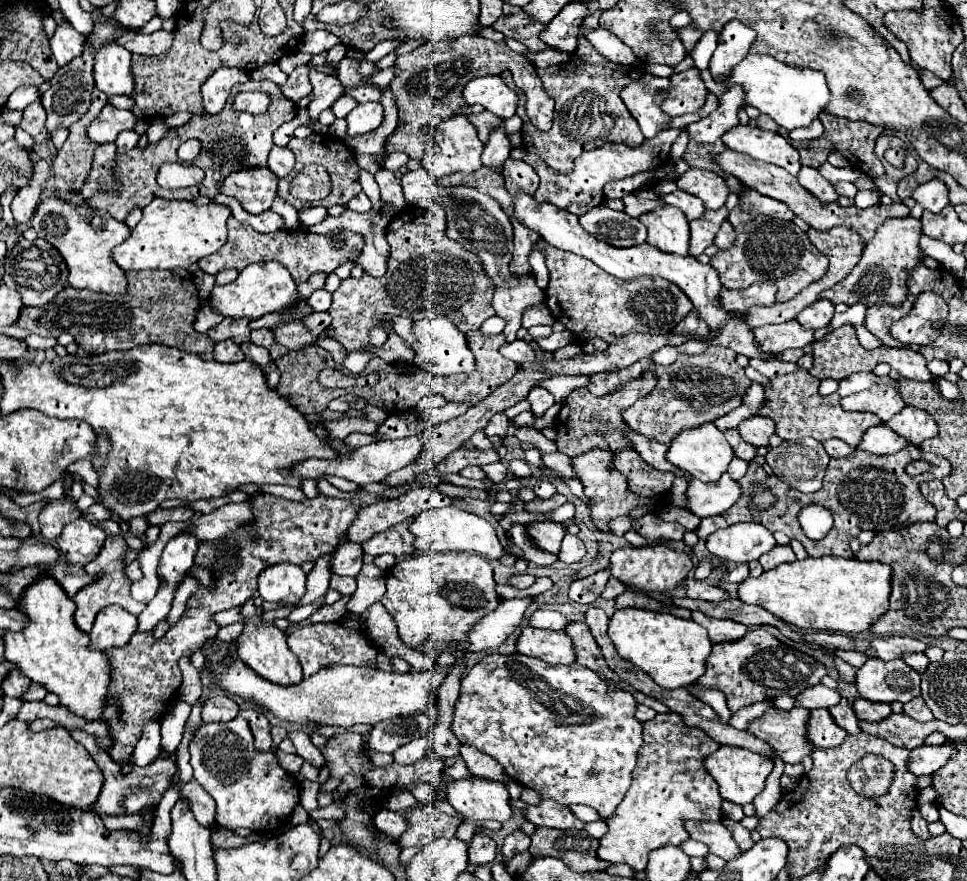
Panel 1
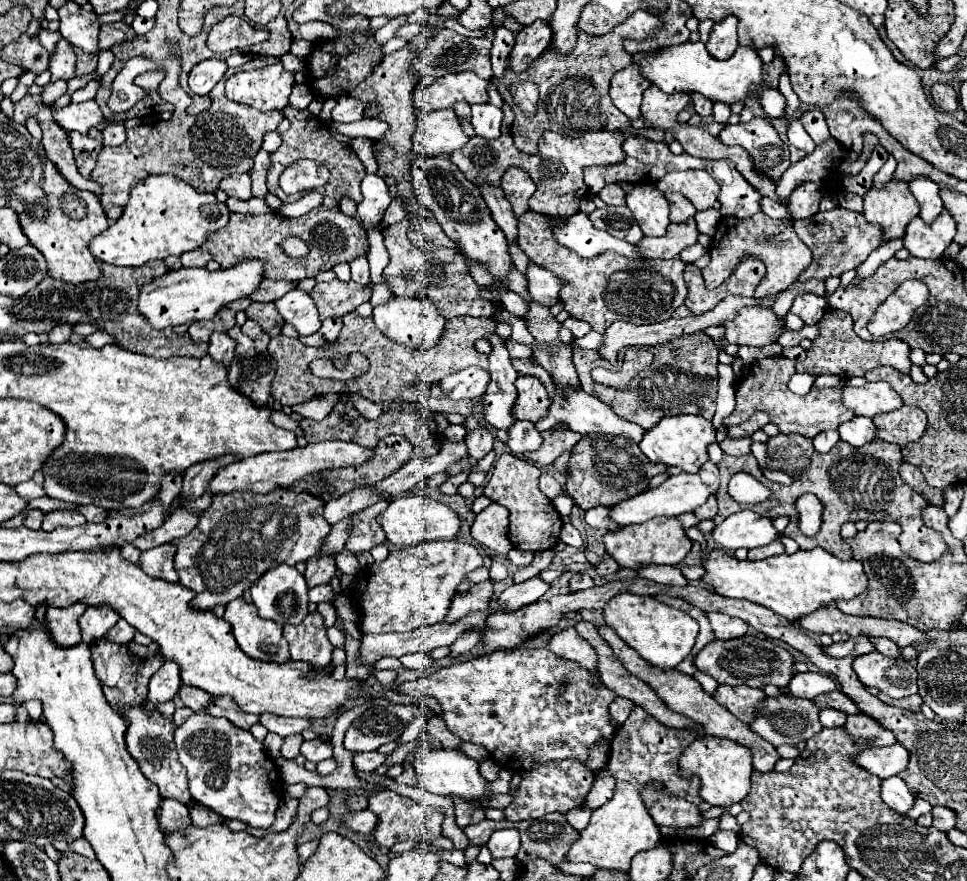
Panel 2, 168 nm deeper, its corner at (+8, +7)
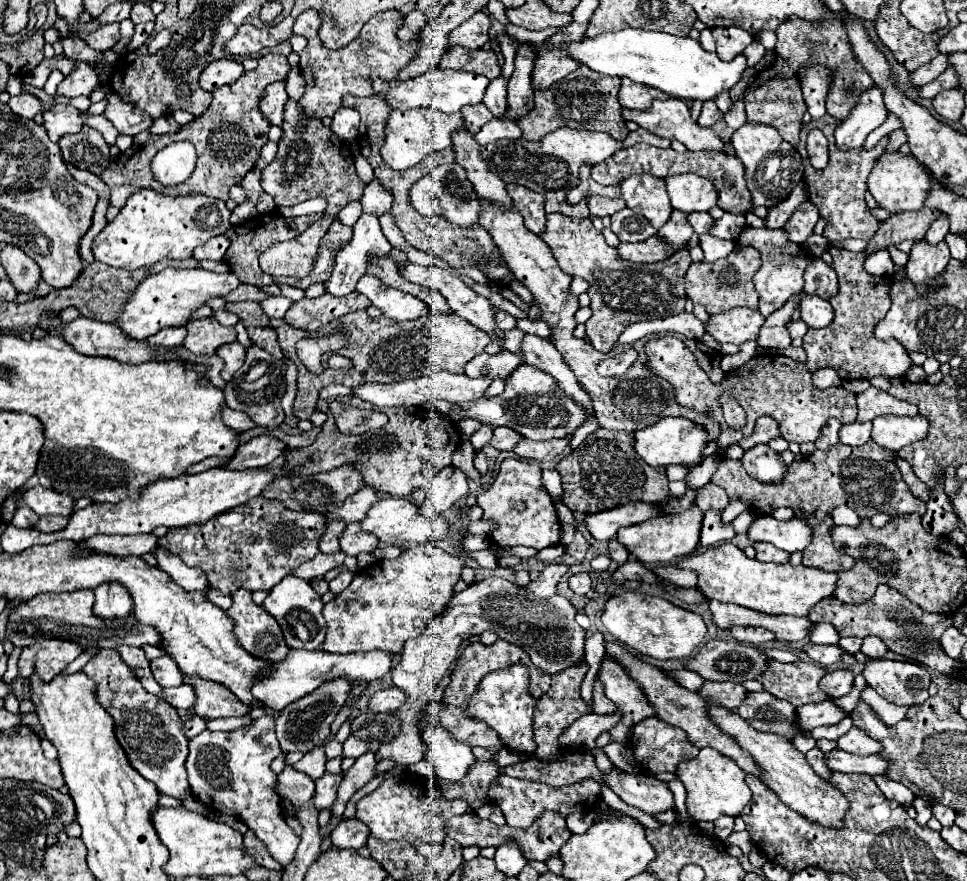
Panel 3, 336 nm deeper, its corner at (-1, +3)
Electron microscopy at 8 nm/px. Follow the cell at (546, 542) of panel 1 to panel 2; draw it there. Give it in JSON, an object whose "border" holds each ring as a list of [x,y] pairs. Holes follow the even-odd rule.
{"border":[[[509,452],[501,454],[499,460],[493,466],[493,474],[489,482],[483,488],[483,496],[487,496],[491,502],[501,504],[509,508],[509,540],[513,542],[515,548],[519,550],[549,550],[559,542],[559,532],[561,532],[561,516],[553,508],[551,500],[545,498],[539,490],[539,477],[541,471],[529,460],[517,458]]]}

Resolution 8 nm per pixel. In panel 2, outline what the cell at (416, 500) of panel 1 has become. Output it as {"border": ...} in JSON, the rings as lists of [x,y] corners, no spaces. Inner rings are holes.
{"border":[[[351,518],[337,522],[337,524],[331,528],[331,532],[329,532],[329,536],[327,536],[323,548],[319,550],[319,556],[321,556],[321,554],[323,554],[323,556],[339,554],[339,552],[343,550],[343,546],[345,546],[347,538],[349,538],[349,528],[351,528]]]}

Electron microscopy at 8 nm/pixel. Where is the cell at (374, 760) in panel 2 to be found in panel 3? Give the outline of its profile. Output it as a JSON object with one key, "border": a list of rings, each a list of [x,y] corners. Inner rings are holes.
{"border":[[[366,752],[362,754],[356,764],[346,770],[342,774],[342,782],[340,782],[340,788],[338,788],[338,798],[336,798],[336,804],[332,806],[332,814],[334,816],[342,816],[344,810],[346,810],[346,804],[348,800],[362,788],[366,786],[372,778],[376,776],[376,758],[372,752]]]}

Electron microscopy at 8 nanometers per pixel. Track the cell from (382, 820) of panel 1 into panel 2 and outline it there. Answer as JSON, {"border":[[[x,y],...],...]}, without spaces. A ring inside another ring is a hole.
{"border":[[[361,810],[361,812],[347,812],[343,814],[341,822],[345,824],[345,828],[357,832],[357,834],[371,834],[375,824],[377,824],[377,816],[373,812],[367,812],[367,810]]]}

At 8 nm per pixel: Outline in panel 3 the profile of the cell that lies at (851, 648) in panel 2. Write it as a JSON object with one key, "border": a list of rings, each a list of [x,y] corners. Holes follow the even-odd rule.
{"border":[[[808,644],[804,652],[820,666],[830,668],[830,666],[840,666],[842,656],[846,654],[838,644],[828,644],[828,646],[818,646],[818,644]]]}

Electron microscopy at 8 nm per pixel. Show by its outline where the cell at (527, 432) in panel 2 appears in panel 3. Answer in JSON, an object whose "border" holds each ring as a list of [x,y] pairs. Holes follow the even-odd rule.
{"border":[[[494,428],[494,436],[490,440],[490,444],[498,450],[514,450],[516,444],[522,440],[522,436],[516,436],[516,432],[512,432],[512,428]]]}

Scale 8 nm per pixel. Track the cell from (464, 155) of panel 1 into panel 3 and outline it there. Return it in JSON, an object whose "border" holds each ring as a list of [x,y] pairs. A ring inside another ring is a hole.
{"border":[[[416,108],[416,110],[394,110],[388,118],[386,126],[386,142],[382,146],[382,158],[394,170],[406,170],[422,162],[430,152],[452,148],[452,136],[464,130],[464,118],[460,112],[456,114],[440,114],[432,108]]]}

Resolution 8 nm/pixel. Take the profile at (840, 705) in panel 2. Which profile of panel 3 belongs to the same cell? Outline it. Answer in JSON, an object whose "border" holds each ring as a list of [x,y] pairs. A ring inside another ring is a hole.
{"border":[[[832,698],[818,702],[818,704],[806,704],[798,708],[798,722],[804,732],[810,732],[816,726],[830,726],[840,722],[844,716],[848,716]]]}

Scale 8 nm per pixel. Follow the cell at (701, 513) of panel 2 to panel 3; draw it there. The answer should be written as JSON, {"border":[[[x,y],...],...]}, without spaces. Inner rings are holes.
{"border":[[[708,482],[706,486],[698,488],[698,500],[696,500],[696,506],[700,506],[702,512],[708,512],[708,510],[718,510],[718,512],[724,512],[726,506],[728,506],[728,494],[724,492],[724,488]]]}

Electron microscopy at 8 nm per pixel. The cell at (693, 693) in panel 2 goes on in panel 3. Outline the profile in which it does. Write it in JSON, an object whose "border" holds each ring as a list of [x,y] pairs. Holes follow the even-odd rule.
{"border":[[[708,700],[708,716],[714,720],[714,724],[724,734],[732,736],[740,744],[740,748],[744,748],[752,756],[752,760],[756,760],[758,768],[762,768],[760,770],[762,784],[766,784],[772,792],[776,792],[784,804],[788,804],[792,810],[800,812],[808,820],[814,820],[822,826],[832,826],[832,828],[842,826],[844,812],[848,810],[846,798],[836,788],[832,788],[832,784],[828,784],[818,774],[814,774],[814,770],[808,766],[804,754],[800,754],[786,738],[770,734],[770,732],[754,730],[750,724],[740,720],[740,716],[736,716],[736,712],[730,712],[728,708],[718,706],[718,704],[714,706],[710,700]]]}

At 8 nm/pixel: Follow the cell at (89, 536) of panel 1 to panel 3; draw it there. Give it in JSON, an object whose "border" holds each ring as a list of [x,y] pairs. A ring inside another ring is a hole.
{"border":[[[44,516],[44,518],[40,518],[36,528],[40,532],[58,532],[60,528],[64,528],[64,524],[68,524],[68,520],[70,520],[70,516]]]}

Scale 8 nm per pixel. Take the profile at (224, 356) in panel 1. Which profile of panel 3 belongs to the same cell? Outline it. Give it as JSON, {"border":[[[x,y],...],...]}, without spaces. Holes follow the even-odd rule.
{"border":[[[232,342],[232,344],[226,344],[226,346],[220,346],[216,350],[216,354],[226,362],[224,370],[222,370],[222,378],[228,382],[234,372],[244,364],[244,358],[246,358],[246,348],[238,342]]]}

